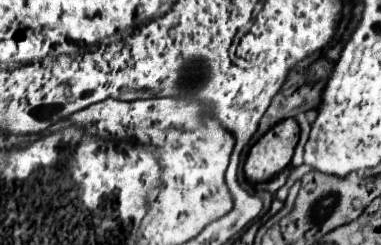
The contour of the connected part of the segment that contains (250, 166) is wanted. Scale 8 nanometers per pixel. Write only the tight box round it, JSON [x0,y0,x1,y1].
[244,118,300,182]

